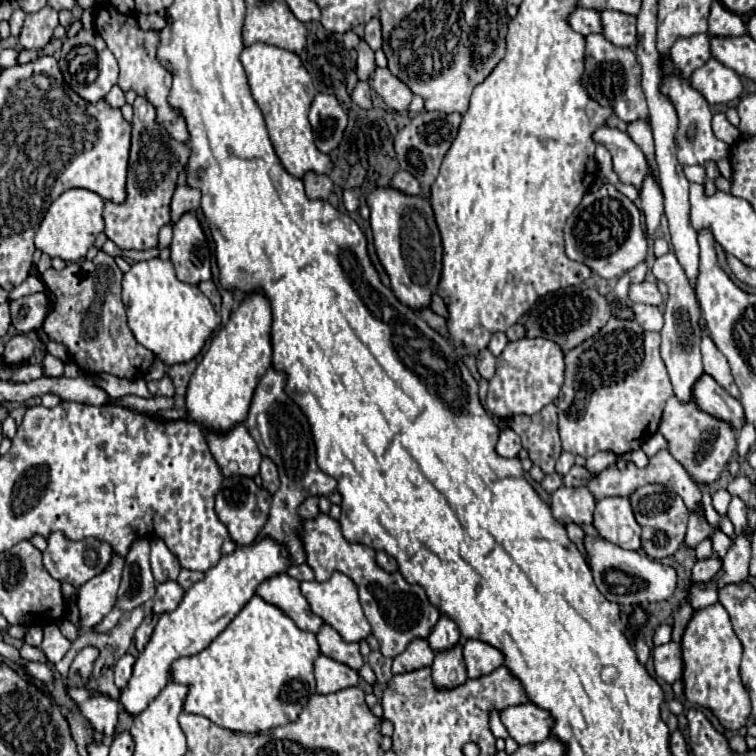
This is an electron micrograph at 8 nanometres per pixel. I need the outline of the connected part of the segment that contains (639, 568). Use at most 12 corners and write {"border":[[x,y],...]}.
{"border":[[583,536],[609,602],[667,600],[677,574],[643,552]]}

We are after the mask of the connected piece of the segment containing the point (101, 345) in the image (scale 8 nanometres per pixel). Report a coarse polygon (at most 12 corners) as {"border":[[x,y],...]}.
{"border":[[105,252],[41,274],[43,334],[85,374],[143,378],[123,272]]}

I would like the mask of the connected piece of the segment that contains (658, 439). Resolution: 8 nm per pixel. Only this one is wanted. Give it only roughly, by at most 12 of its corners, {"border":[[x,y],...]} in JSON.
{"border":[[663,434],[651,436],[641,450],[651,458],[659,450],[669,450]]}

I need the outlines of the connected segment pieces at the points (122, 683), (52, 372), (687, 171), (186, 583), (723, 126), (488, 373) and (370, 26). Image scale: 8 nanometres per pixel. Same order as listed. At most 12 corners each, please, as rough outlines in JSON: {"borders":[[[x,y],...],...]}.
{"borders":[[[125,654],[115,664],[115,686],[125,688],[135,658]],[[47,352],[43,358],[49,376],[63,376],[63,360]],[[699,164],[683,166],[689,182],[701,184],[705,170]],[[181,570],[177,584],[187,590],[203,580],[203,572]],[[725,114],[713,116],[713,132],[733,146],[741,138],[739,130],[727,122]],[[487,348],[477,356],[479,374],[489,380],[495,374],[495,356]],[[379,18],[367,22],[363,38],[371,50],[381,48]]]}

